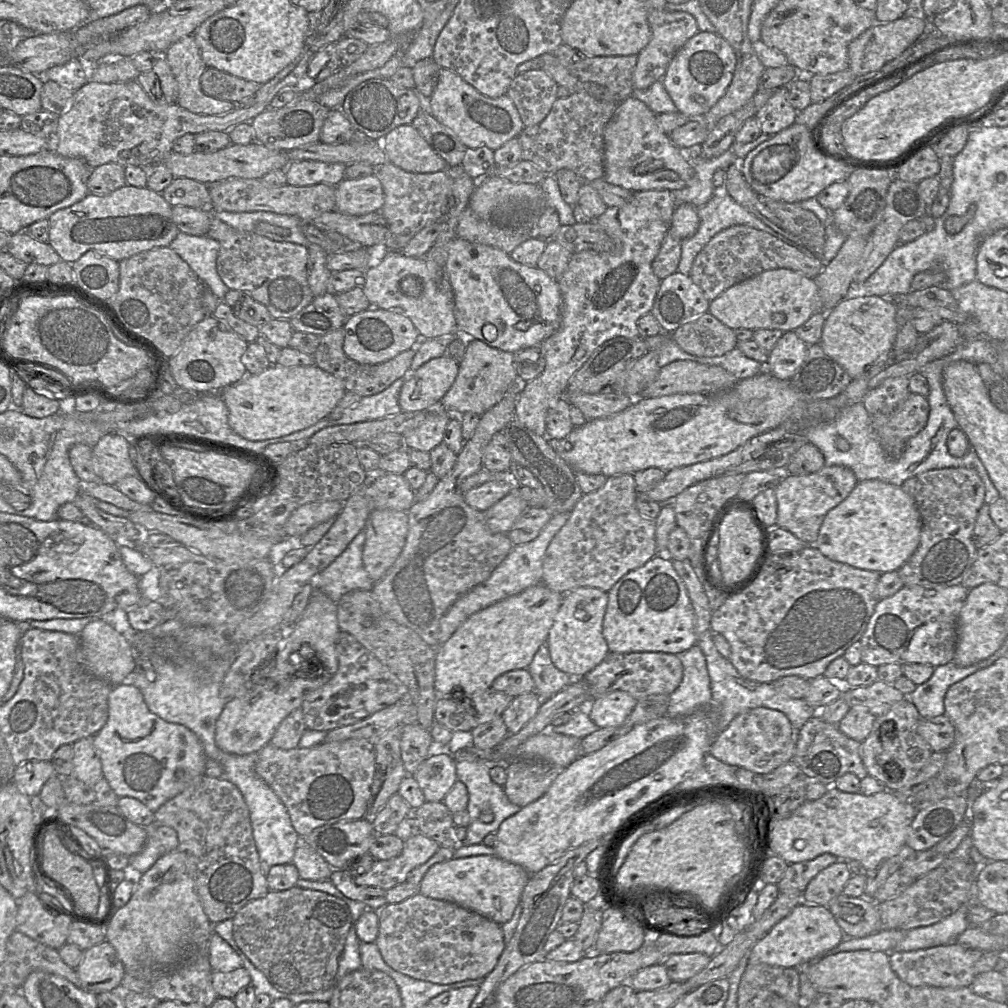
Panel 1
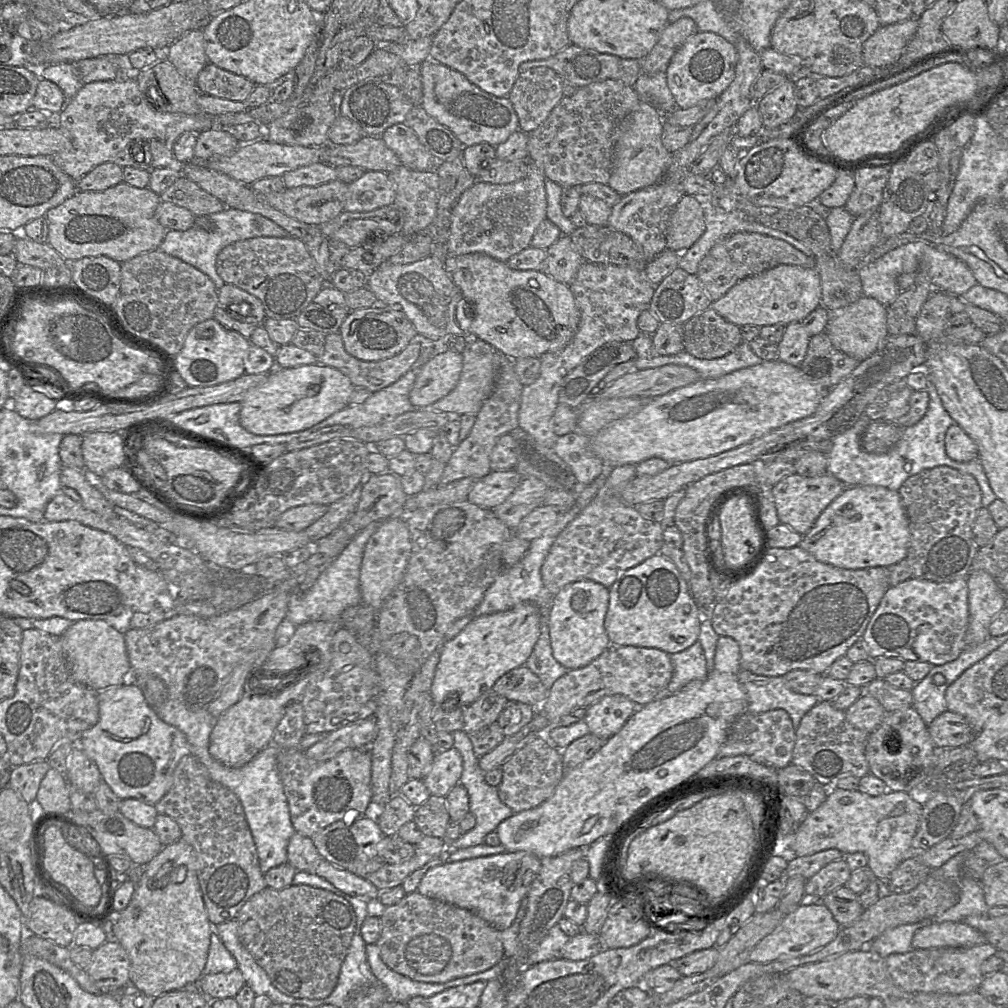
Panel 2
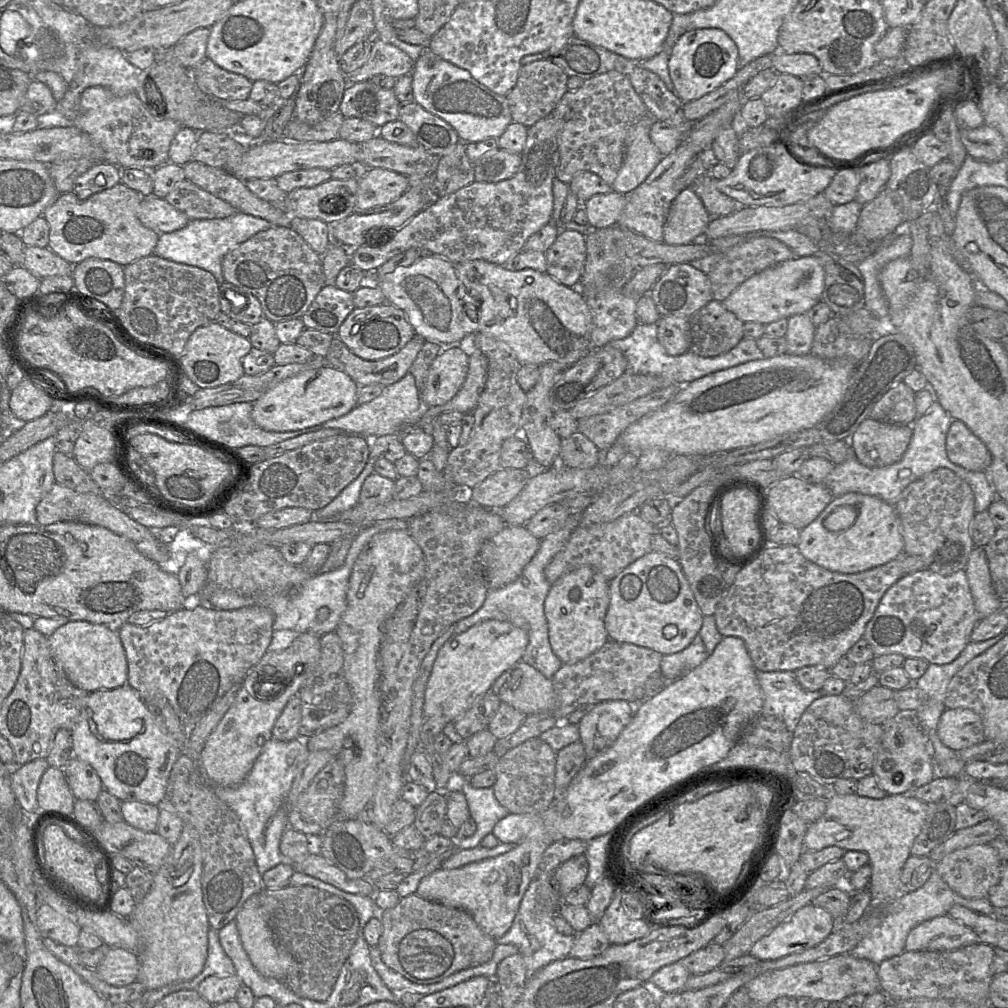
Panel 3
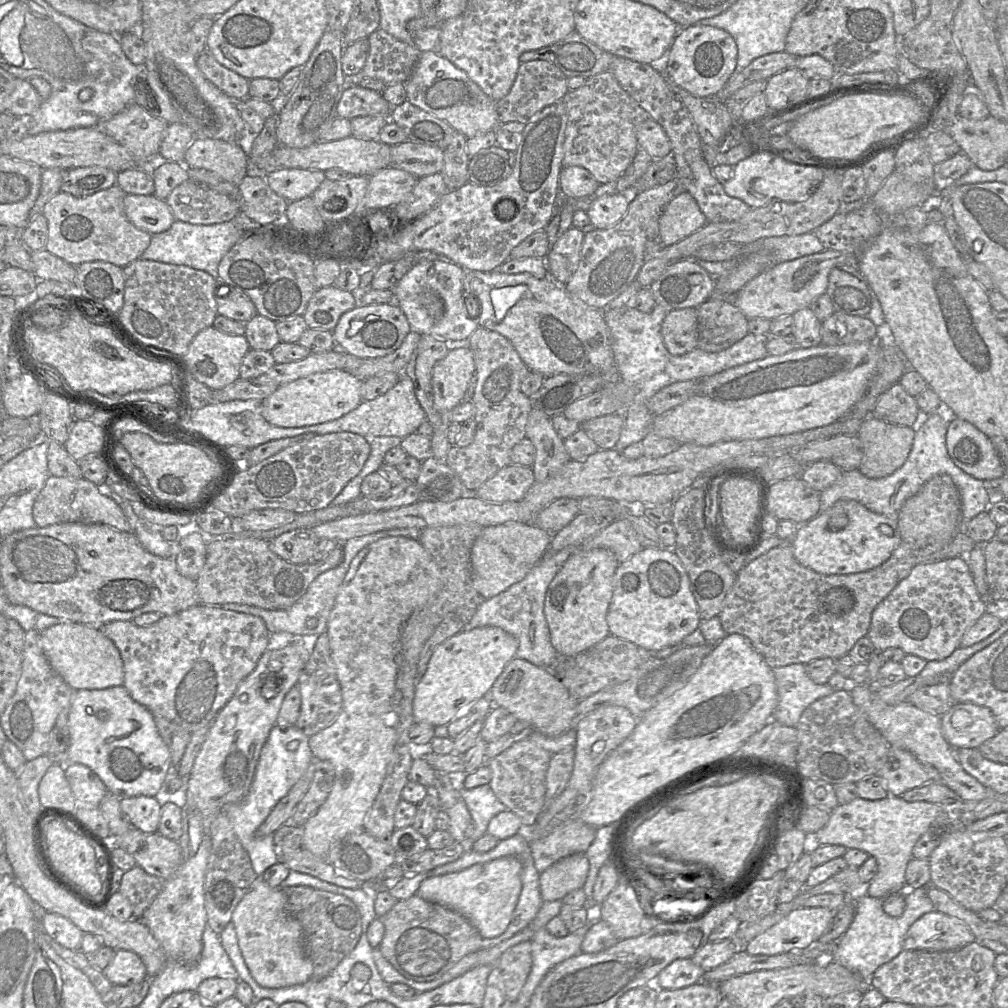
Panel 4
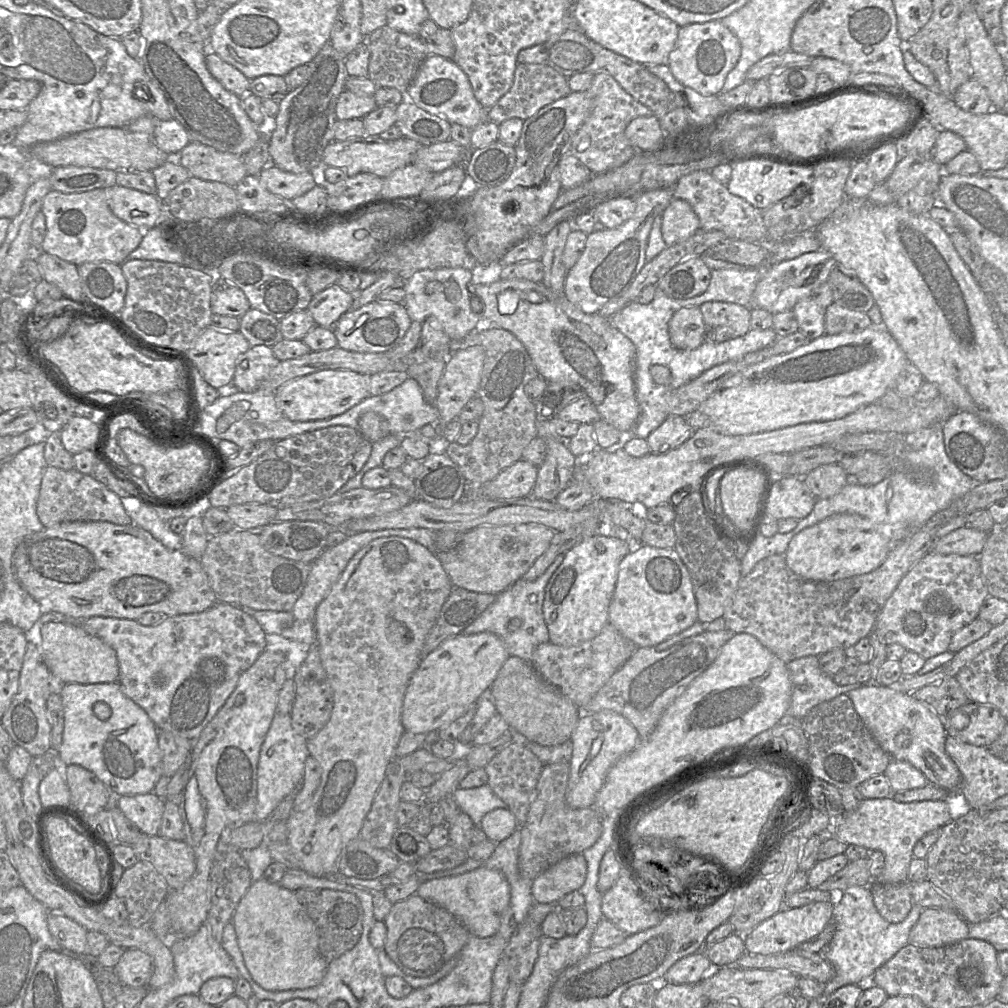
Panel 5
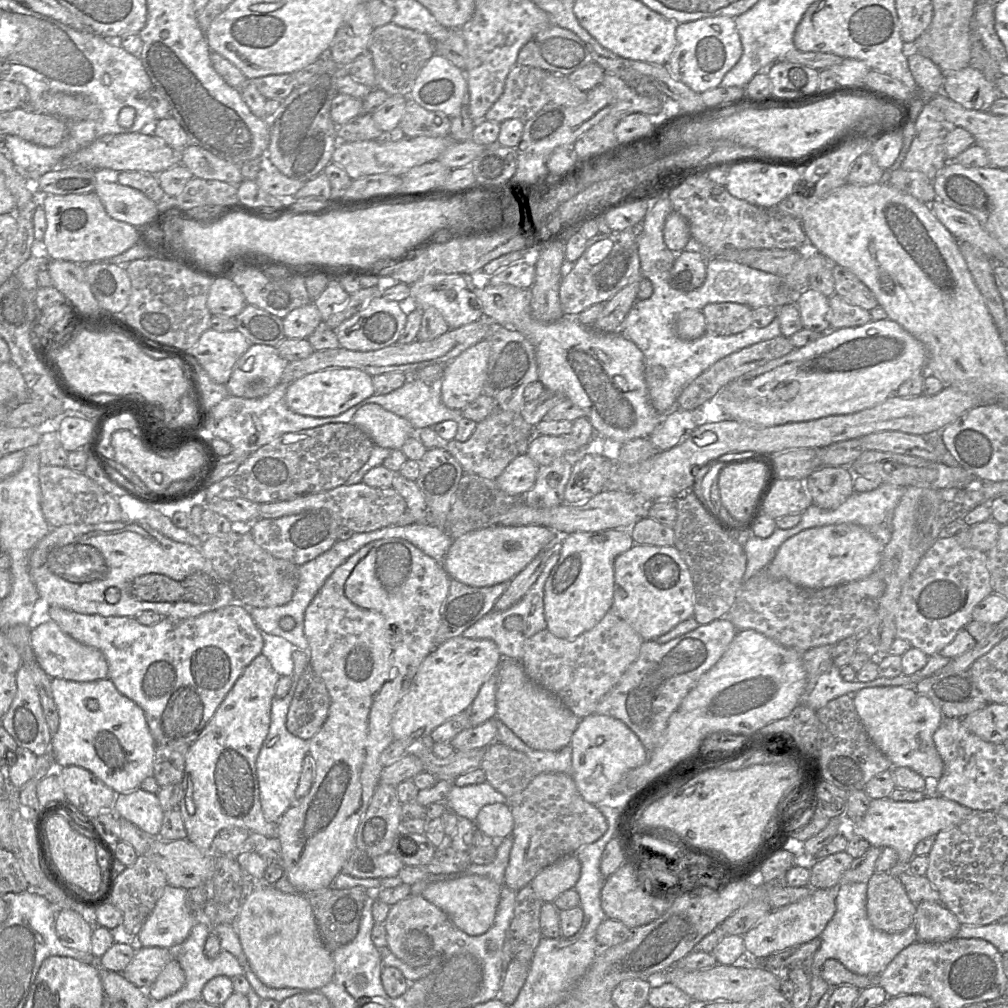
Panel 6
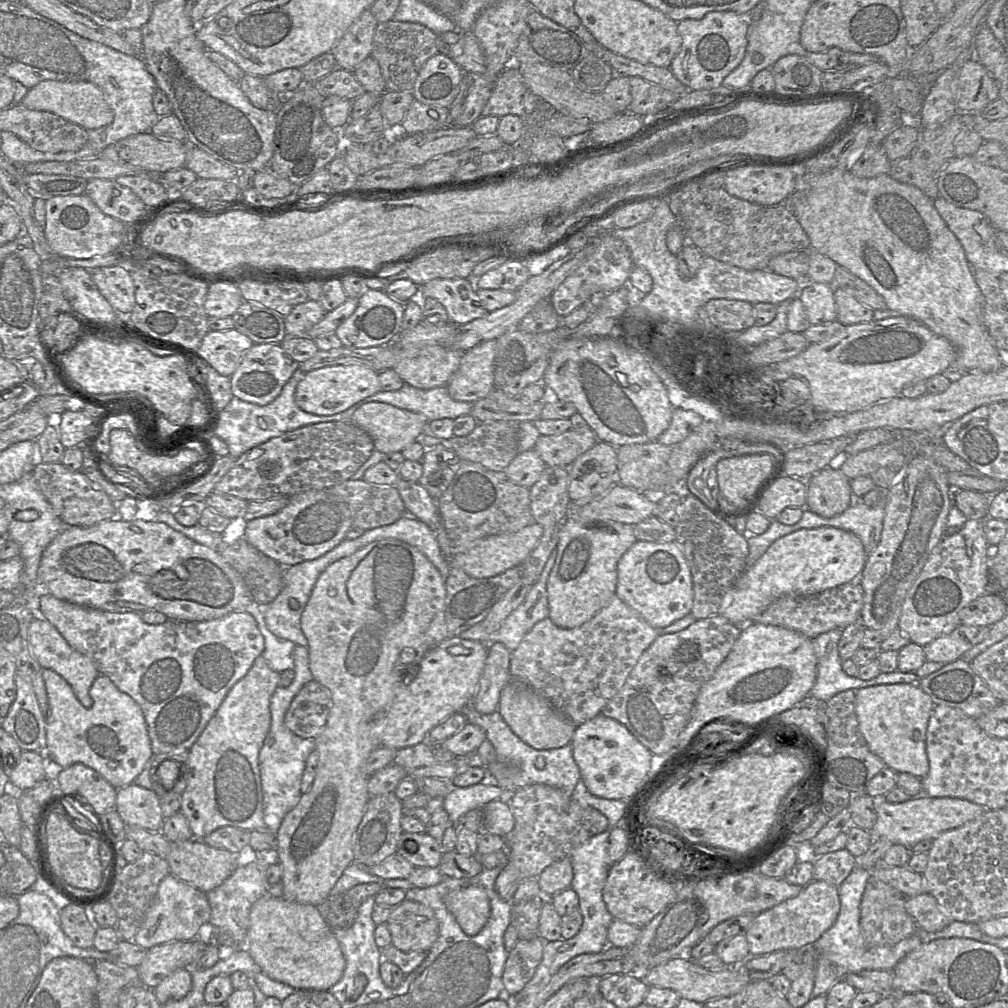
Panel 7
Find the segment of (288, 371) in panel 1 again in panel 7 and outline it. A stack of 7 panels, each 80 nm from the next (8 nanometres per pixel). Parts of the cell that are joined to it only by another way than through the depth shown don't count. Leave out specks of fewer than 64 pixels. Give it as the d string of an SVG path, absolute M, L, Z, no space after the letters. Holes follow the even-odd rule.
M359 364L327 366L307 372L295 391L295 402L303 411L328 416L343 412L380 391L379 372Z

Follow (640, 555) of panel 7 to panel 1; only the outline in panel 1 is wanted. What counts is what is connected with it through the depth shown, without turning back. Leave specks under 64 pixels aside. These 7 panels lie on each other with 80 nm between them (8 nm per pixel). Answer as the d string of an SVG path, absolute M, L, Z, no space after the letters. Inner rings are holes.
M657 554L645 565L623 576L608 592L608 605L603 621L603 636L610 652L663 652L679 655L697 644L695 614L686 587L677 574L673 561Z

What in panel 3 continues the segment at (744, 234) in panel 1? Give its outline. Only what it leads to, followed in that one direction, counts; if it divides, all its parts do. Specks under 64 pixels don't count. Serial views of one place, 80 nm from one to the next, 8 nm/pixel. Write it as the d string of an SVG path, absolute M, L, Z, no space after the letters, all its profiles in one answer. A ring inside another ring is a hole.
M750 237L748 240L737 244L727 250L722 259L707 274L712 297L715 300L725 300L737 287L753 275L786 260L796 259L792 250L781 241L770 237Z

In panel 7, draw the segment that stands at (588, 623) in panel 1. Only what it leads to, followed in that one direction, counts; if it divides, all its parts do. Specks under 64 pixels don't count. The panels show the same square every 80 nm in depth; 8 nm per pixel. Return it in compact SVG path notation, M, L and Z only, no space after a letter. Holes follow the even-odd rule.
M566 519L559 530L558 555L547 581L551 621L560 628L577 628L608 606L616 596L618 561L636 541L634 525L619 522L580 524Z

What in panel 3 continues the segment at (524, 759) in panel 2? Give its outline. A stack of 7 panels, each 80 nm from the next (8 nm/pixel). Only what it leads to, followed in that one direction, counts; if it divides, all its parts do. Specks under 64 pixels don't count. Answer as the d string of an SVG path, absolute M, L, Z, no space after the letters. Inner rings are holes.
M539 737L529 739L505 752L495 763L496 782L492 786L498 802L513 814L538 814L546 810L558 793L555 788L556 754L546 742Z

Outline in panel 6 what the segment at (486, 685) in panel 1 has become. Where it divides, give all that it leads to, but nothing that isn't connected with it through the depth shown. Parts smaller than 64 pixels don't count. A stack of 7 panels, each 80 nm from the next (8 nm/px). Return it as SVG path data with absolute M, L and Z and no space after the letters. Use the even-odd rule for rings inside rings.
M463 635L437 645L423 660L410 688L405 691L391 722L394 740L401 741L408 751L452 717L468 711L483 683L502 661L497 645L488 639L469 639Z

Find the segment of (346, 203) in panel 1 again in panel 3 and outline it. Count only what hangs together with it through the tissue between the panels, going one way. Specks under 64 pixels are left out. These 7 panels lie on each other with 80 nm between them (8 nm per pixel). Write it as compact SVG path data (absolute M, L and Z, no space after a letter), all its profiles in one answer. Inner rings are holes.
M384 168L362 169L358 177L355 208L382 207L400 198L410 188L409 178Z

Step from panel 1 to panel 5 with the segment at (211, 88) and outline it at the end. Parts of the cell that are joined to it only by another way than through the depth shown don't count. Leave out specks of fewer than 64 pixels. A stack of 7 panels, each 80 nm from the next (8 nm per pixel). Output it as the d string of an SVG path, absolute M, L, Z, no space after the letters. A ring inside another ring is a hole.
M208 51L206 65L213 77L231 93L242 98L249 92L251 80L216 53Z

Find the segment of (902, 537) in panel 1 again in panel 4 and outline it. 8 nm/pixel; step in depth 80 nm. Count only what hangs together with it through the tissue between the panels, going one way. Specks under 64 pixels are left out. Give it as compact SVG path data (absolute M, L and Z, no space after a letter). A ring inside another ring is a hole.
M842 500L826 511L820 511L809 522L799 525L791 539L791 546L795 559L804 567L823 575L845 575L865 572L882 565L901 542L898 521L875 513L855 500Z

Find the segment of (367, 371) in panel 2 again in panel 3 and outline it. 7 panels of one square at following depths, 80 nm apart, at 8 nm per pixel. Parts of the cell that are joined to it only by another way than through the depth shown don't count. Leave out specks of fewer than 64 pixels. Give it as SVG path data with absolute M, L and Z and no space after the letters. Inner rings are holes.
M415 335L396 354L370 361L353 354L337 336L334 336L325 356L325 363L349 375L358 386L389 386L409 372L424 342L421 336Z

